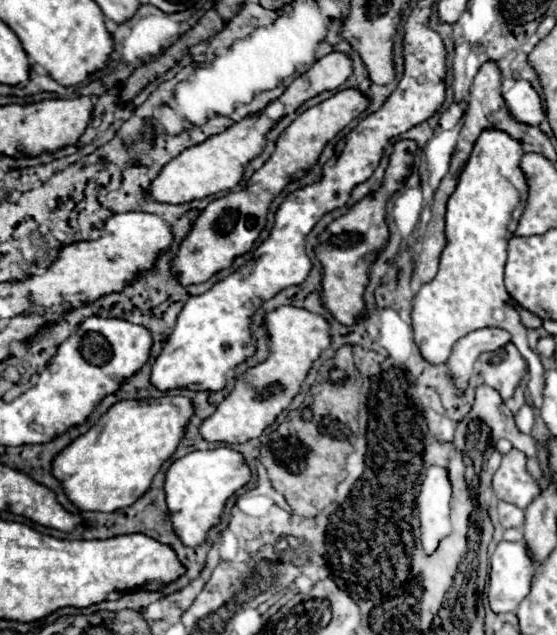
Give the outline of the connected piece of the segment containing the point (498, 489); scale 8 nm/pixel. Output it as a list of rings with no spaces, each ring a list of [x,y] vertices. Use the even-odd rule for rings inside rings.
[[[512,448],[502,458],[500,468],[494,474],[494,492],[500,500],[526,508],[534,496],[540,494],[540,486],[526,470],[526,456]]]

